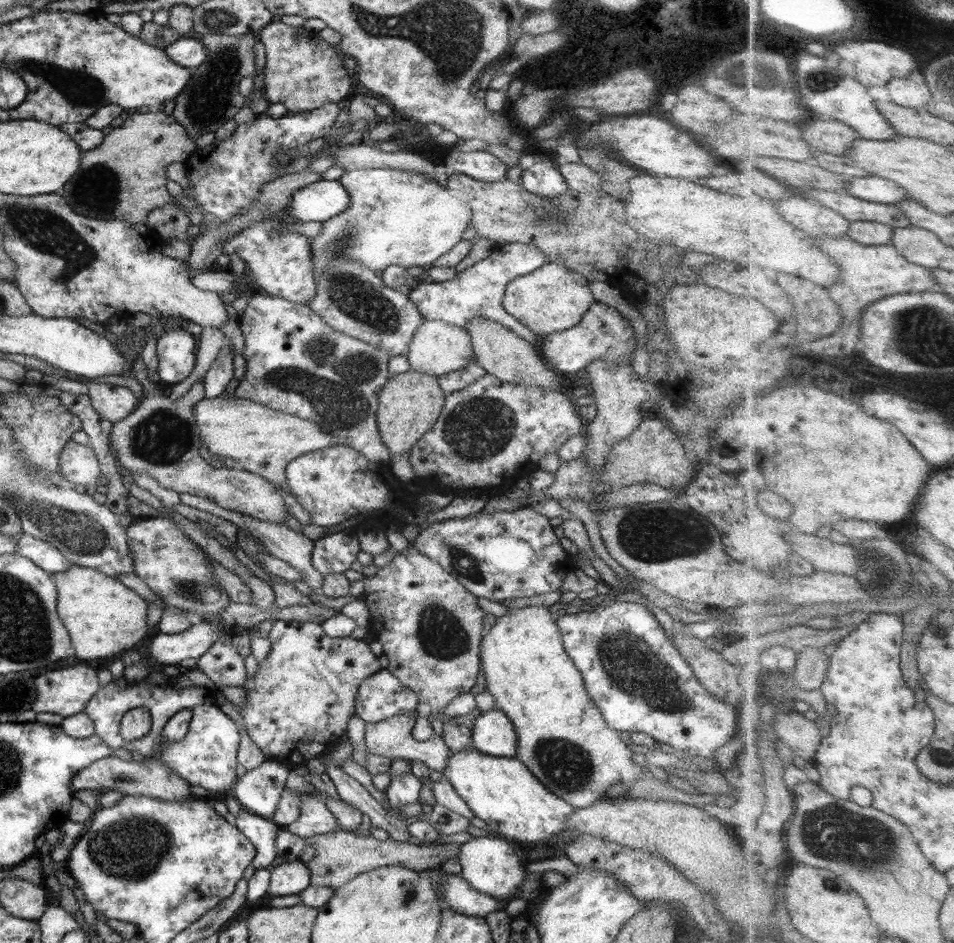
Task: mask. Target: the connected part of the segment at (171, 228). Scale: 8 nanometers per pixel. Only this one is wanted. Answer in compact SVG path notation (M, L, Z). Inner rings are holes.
M173 202L147 213L145 223L167 240L187 239L186 229L191 224L186 209L181 204Z

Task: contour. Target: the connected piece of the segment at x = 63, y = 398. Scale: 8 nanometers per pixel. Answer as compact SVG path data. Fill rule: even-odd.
M62 391L57 397L70 412L79 416L82 429L89 436L87 445L94 449L94 454L98 458L104 478L121 479L118 473L120 466L113 457L111 448L109 447L109 434L113 422L102 418L86 397L80 397L66 391Z

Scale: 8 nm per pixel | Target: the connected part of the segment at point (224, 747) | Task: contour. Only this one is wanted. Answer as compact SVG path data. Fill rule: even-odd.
M113 679L101 686L100 690L87 702L84 713L86 713L94 724L95 735L99 736L114 752L117 748L134 751L138 750L144 757L152 757L166 763L171 771L177 772L177 775L187 780L192 786L202 786L208 791L227 792L236 778L236 766L238 766L237 754L239 751L239 742L241 732L238 724L234 722L216 703L216 689L210 686L171 686L171 681L162 686L149 685L145 679L130 681L127 687L122 688L116 685L116 679ZM143 708L148 710L151 716L151 730L142 738L136 740L126 740L120 735L120 724L122 717L130 710ZM188 709L191 711L191 722L189 723L188 733L182 737L182 740L168 741L165 726L168 725L168 719L172 718L177 712Z

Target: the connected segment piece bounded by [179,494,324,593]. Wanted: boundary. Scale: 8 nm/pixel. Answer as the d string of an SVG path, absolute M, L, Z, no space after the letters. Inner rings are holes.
M179 494L180 502L186 504L189 507L208 512L218 518L223 518L233 523L237 528L244 528L256 538L259 538L266 550L274 557L278 557L280 560L295 566L298 570L303 572L302 581L306 582L307 586L314 592L321 593L322 584L324 584L323 574L313 567L311 561L312 549L314 548L314 539L311 537L310 532L308 533L298 533L294 530L290 530L286 524L282 523L268 523L262 520L256 520L250 516L245 516L232 510L226 510L217 506L215 502L208 499L202 499L200 496L194 496L194 494Z

